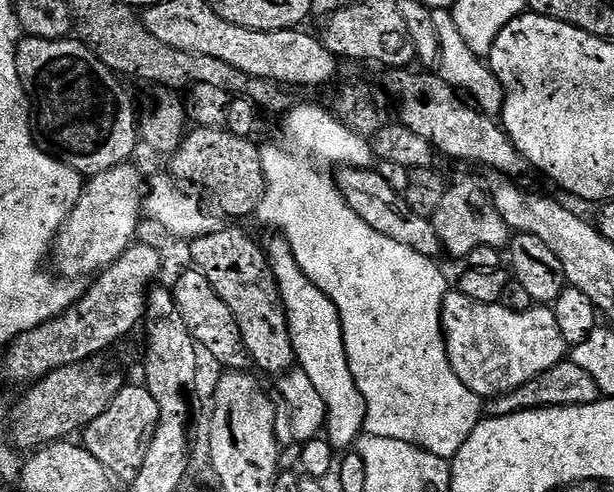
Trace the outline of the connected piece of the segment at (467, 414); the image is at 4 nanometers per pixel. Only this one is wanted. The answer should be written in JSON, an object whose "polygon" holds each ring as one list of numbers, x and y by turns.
{"polygon":[[281,145,264,146,261,149,261,162,263,163,263,175,265,176,265,204,263,214,269,221,274,221,282,229,284,240,289,242,295,259,299,267,307,275,307,279,314,281,320,289,329,296,335,303,335,307,341,316,341,326,345,336,345,350,349,360,349,370,351,375,355,375,357,389,363,395,365,404,365,427,364,432,371,437,382,437,383,439,403,439,403,443,418,445,420,449,431,451,431,455,439,455,446,459,452,459,467,443,467,435,475,431,475,427,483,419,483,401,477,394,469,390,455,375,455,371,449,362,449,356,445,350,445,334,441,331,441,308,446,293,450,292,451,285,445,282,445,273,437,266,438,262,431,257,419,255,419,251,411,251,411,247,403,247,403,243,395,243,395,239,387,239,387,235,381,235,375,231,360,217,350,205,341,190,337,187,337,182,332,176,320,173,311,162,305,157,300,157,297,153,292,153,289,149,284,149]]}

